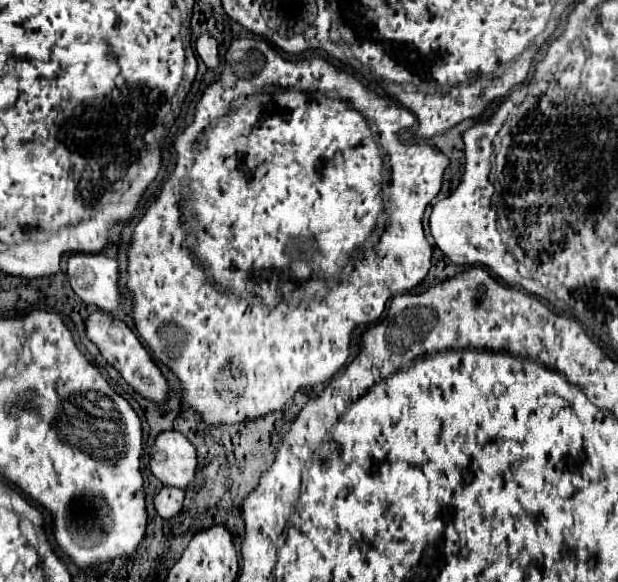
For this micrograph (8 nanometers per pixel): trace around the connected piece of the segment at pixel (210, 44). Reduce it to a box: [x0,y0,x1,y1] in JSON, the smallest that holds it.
[196,35,220,69]

